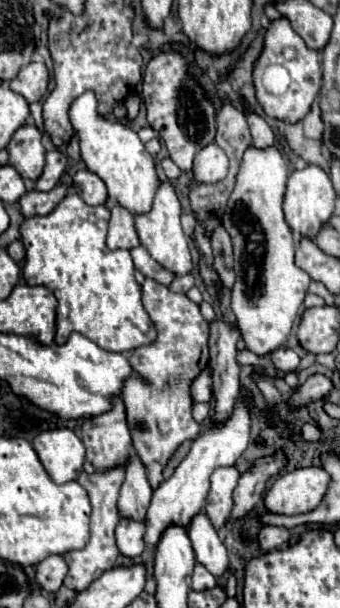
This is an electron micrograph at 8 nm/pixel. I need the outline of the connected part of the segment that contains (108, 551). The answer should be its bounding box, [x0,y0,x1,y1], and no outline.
[63,465,125,591]

